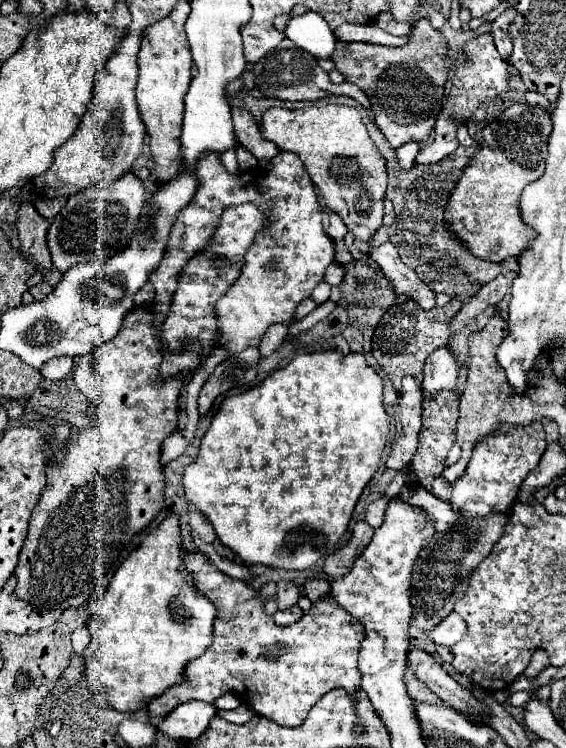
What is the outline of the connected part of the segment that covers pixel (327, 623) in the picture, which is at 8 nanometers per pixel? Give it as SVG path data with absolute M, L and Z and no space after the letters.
M197 551L197 553L187 555L185 567L193 573L197 589L201 593L205 593L205 597L217 609L213 643L199 659L193 659L187 663L185 679L181 683L173 685L173 689L167 689L163 695L155 697L147 705L153 725L157 725L161 721L161 717L171 713L179 703L185 703L191 699L201 699L201 701L213 703L217 697L221 697L229 689L229 691L235 691L241 697L241 701L243 701L243 693L245 693L247 705L253 707L253 711L257 711L259 715L263 715L271 721L277 721L279 725L285 725L285 727L297 727L305 721L309 709L329 689L343 687L347 691L355 691L361 685L361 677L357 671L357 651L365 637L363 625L359 621L355 621L349 613L345 613L335 603L333 597L325 597L325 599L313 603L309 613L305 613L301 617L301 621L297 621L289 627L279 627L273 623L273 619L269 615L263 613L263 601L259 599L255 589L251 589L245 581L227 577L225 573L215 569L215 565L203 553Z

